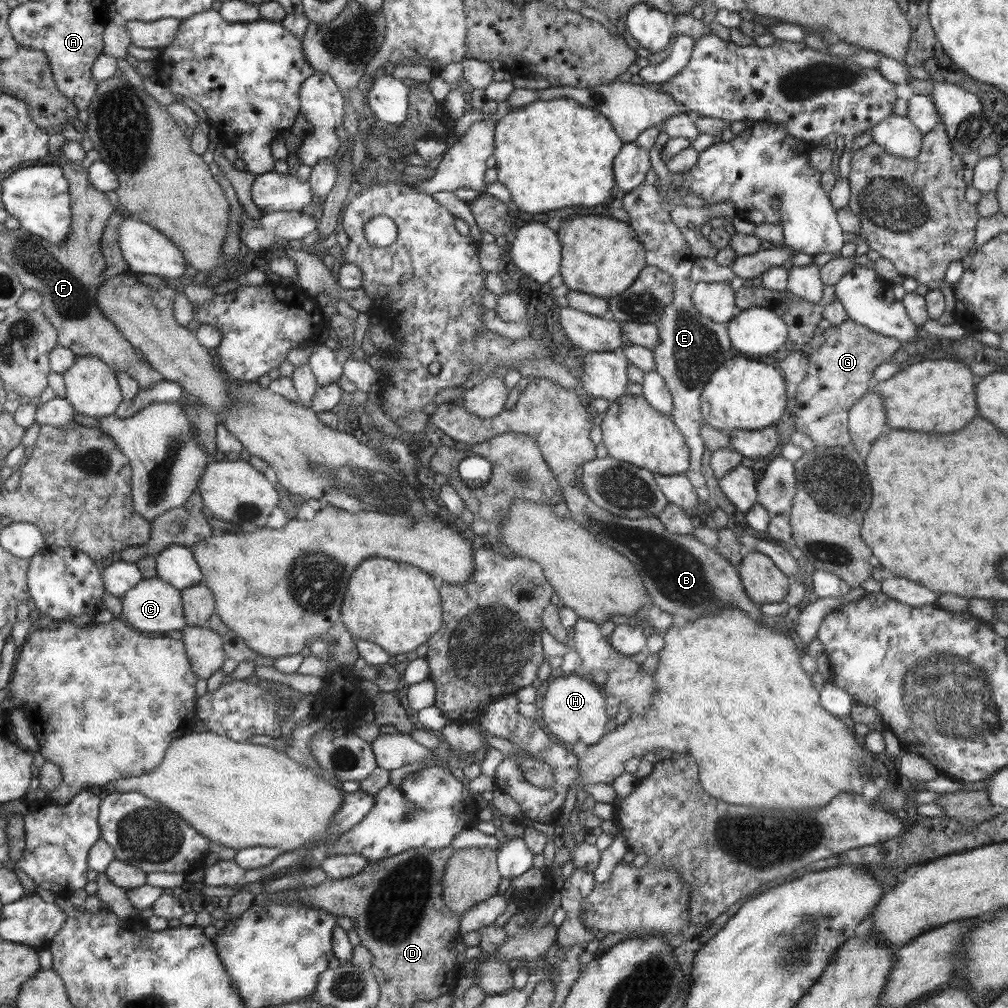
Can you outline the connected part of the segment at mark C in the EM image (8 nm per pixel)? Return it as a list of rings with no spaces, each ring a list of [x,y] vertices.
[[[142,579],[121,599],[122,615],[131,626],[146,633],[166,633],[168,630],[181,630],[185,620],[181,614],[180,590],[171,587],[160,579]]]

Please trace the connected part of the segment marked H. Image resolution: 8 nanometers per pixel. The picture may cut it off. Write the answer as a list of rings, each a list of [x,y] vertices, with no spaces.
[[[575,674],[560,676],[547,683],[545,694],[542,698],[540,708],[540,720],[559,740],[569,744],[595,744],[599,738],[603,737],[603,730],[607,724],[605,716],[605,702],[601,692],[583,680],[583,676]]]

